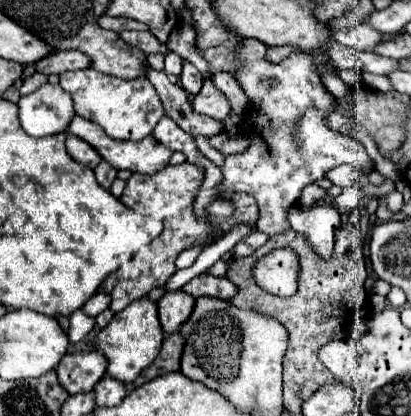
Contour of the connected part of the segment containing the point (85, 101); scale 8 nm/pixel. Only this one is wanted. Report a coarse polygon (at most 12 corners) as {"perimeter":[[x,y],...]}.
{"perimeter":[[61,74],[81,118],[141,140],[163,106],[147,78]]}

